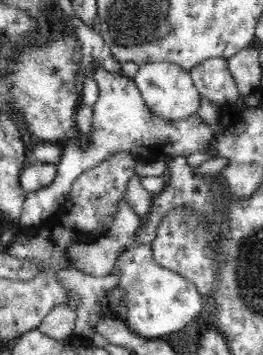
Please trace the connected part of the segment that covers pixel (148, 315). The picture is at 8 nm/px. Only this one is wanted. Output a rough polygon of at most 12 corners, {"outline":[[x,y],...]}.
{"outline":[[125,247],[120,274],[127,326],[143,338],[183,330],[203,310],[196,286]]}

